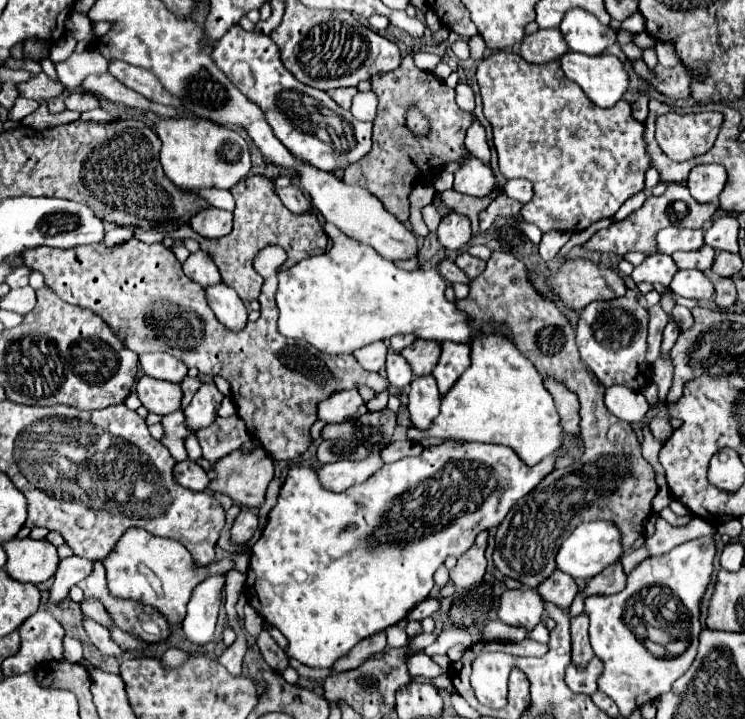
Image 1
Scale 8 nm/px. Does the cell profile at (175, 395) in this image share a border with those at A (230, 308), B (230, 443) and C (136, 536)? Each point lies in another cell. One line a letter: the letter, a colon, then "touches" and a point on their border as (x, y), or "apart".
A: apart
B: apart
C: apart

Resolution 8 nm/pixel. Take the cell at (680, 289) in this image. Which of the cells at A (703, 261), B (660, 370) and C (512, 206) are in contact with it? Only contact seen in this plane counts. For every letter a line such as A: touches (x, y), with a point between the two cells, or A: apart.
A: touches (695, 269)
B: apart
C: apart

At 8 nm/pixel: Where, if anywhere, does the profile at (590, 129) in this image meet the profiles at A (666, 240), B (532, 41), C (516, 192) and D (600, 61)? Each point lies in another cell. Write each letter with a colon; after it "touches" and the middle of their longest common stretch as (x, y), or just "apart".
A: apart
B: touches (533, 62)
C: touches (530, 182)
D: touches (582, 89)

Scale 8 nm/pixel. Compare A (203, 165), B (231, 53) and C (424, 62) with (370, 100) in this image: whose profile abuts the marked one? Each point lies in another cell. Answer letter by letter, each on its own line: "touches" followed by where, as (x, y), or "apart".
A: apart
B: touches (357, 118)
C: apart

